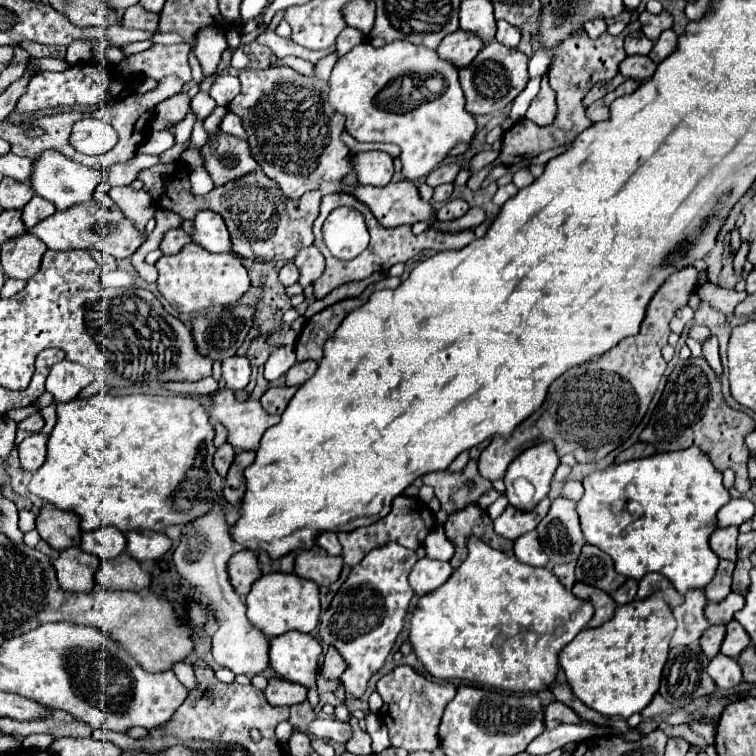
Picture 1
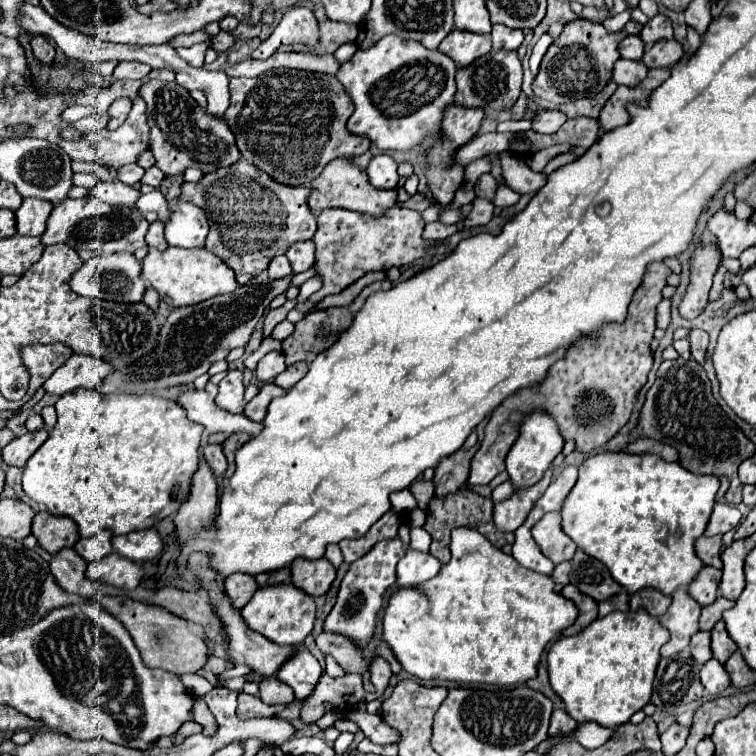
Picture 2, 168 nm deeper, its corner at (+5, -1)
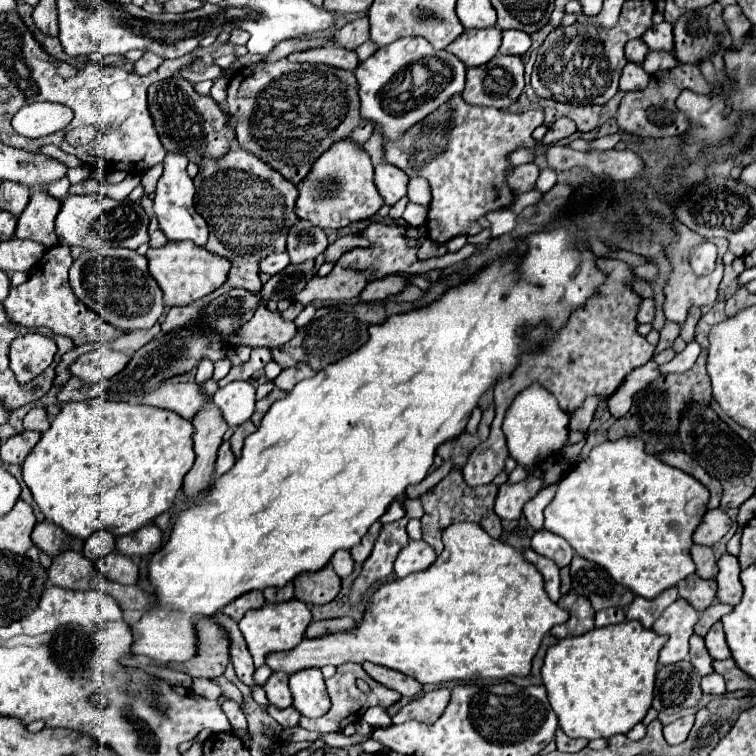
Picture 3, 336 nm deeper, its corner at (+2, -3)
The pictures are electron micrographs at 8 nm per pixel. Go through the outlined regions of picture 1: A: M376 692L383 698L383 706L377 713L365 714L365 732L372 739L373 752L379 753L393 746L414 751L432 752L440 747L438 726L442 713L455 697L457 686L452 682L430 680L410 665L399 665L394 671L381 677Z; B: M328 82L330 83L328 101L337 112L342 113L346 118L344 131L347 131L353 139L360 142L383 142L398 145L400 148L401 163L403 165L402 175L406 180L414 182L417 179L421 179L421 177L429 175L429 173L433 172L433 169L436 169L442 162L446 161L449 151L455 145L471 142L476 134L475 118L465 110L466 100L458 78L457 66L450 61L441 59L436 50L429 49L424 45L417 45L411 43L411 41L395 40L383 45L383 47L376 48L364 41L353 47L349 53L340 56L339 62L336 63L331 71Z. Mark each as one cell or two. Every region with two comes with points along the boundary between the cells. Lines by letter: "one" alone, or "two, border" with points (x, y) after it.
A: two, border (377, 713), (376, 715), (387, 730), (390, 745)
B: one

